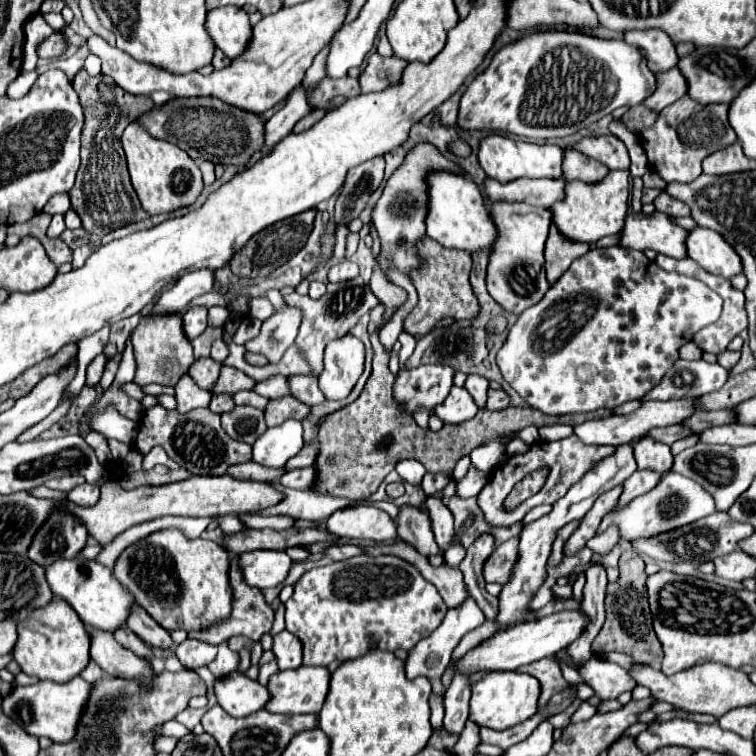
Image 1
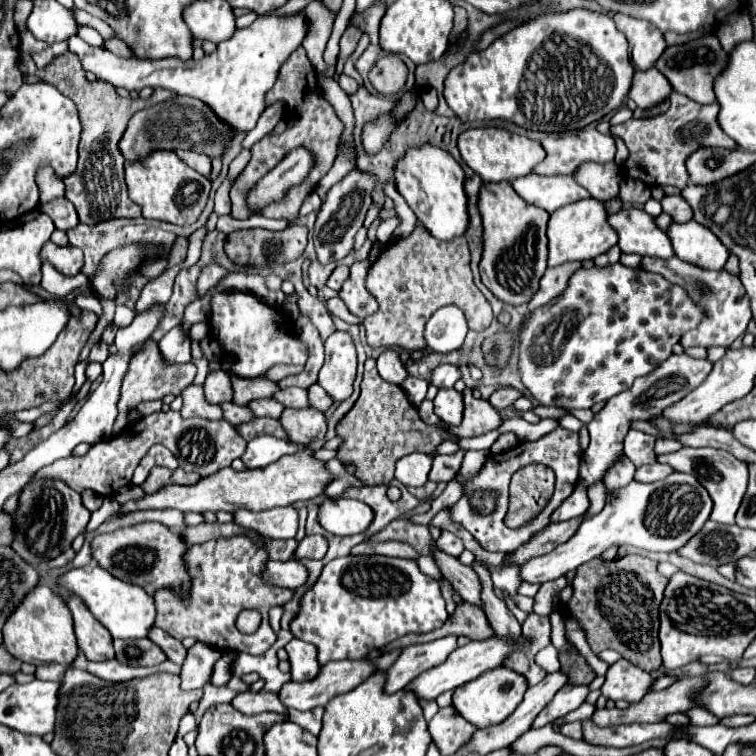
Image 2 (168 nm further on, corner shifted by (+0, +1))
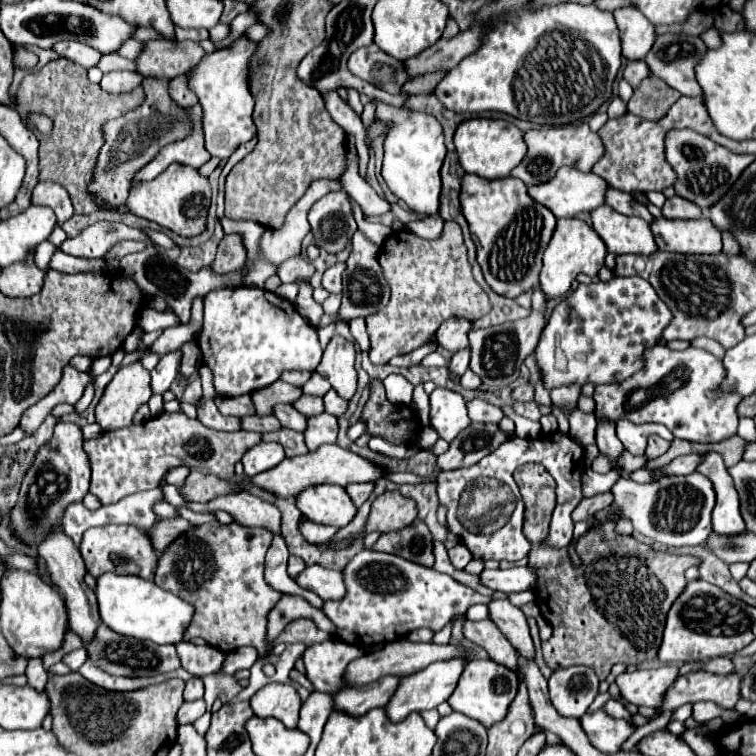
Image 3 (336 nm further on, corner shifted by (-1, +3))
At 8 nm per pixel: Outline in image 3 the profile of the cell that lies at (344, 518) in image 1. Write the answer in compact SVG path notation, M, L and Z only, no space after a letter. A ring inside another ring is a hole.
M341 485L309 487L295 497L295 503L305 519L331 527L345 527L357 513L357 507Z

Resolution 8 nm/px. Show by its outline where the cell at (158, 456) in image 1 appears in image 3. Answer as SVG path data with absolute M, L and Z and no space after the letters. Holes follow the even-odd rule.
M175 467L175 469L169 469L165 477L167 477L169 485L175 485L181 491L181 487L185 485L187 475L189 475L189 467Z

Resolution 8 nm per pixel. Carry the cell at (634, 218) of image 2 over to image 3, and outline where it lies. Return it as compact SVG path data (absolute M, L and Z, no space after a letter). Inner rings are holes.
M601 205L591 211L591 227L605 241L609 253L651 255L657 251L647 221L639 217L625 217L613 211L609 205Z

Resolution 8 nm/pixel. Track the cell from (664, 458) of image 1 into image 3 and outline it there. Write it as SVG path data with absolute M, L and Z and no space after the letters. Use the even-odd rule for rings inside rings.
M619 419L617 421L617 437L623 443L623 447L627 451L631 451L633 455L643 455L645 453L647 439L649 439L649 435L653 434L657 434L669 442L674 439L673 434L667 427L661 424L635 424L629 423L627 419Z

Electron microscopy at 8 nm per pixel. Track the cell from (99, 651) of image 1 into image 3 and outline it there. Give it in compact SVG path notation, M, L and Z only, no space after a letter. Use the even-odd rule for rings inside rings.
M57 527L57 531L53 531L53 535L49 535L49 539L45 539L45 543L37 545L37 553L47 563L47 571L51 575L53 583L57 585L59 593L65 597L65 605L67 605L67 613L69 613L69 627L77 635L81 635L85 643L89 643L93 639L93 633L95 633L97 623L99 623L101 617L99 617L99 611L97 611L95 593L83 581L83 577L85 577L85 563L83 563L83 557L79 553L79 549L63 533L63 529Z

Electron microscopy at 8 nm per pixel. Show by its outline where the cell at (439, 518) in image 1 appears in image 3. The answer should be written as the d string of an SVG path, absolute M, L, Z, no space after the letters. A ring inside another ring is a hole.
M459 543L459 545L455 545L453 549L449 549L449 559L451 559L451 563L453 563L457 569L465 569L467 563L471 561L471 551L465 549L463 543Z

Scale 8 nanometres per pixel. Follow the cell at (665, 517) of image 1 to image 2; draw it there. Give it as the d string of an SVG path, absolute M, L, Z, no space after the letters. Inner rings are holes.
M674 471L664 481L638 483L632 481L606 499L604 509L592 519L582 521L572 539L558 545L552 553L534 557L522 565L522 579L530 583L544 583L578 569L578 565L598 557L612 545L632 545L646 551L672 553L680 549L692 535L696 535L710 517L712 499L708 491L688 473Z

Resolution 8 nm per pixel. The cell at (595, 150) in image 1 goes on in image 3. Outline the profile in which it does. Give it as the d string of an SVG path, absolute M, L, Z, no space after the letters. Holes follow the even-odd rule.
M581 121L581 125L577 125L577 123L569 123L569 125L541 125L533 129L527 129L525 131L525 143L527 143L525 159L511 171L511 175L517 177L517 179L521 179L525 185L537 185L537 183L545 183L549 179L553 179L553 175L557 173L557 169L561 169L563 165L575 167L579 171L591 171L593 163L605 153L599 135L589 129L587 121Z

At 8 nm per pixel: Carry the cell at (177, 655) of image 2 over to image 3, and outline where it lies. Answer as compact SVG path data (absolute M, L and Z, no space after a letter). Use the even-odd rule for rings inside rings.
M177 643L177 653L181 657L183 669L187 669L191 675L213 675L223 669L225 663L225 653L217 651L217 647L211 645L193 645L193 643Z

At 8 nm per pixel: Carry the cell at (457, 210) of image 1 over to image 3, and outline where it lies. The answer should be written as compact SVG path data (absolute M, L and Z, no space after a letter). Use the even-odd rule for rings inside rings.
M375 99L375 119L383 121L387 127L385 135L385 159L383 159L383 179L389 189L403 199L411 211L421 215L439 213L439 193L441 193L441 177L439 169L447 155L445 137L439 121L421 111L391 107L379 99Z

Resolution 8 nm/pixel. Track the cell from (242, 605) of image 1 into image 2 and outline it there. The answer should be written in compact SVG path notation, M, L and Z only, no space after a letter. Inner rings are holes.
M232 537L220 541L208 541L204 545L192 545L184 555L188 573L192 575L192 591L186 601L180 601L170 589L162 589L154 595L156 599L156 627L170 633L174 639L194 637L206 641L218 651L236 651L262 655L274 641L276 633L270 625L268 611L274 605L284 605L292 597L292 589L274 587L262 581L260 573L264 561L268 561L266 551L254 545L248 537ZM244 609L256 609L262 615L262 623L254 635L242 635L236 629L236 617Z

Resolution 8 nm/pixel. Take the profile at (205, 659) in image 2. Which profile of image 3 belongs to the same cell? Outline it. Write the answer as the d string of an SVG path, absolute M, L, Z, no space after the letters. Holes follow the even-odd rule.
M191 679L187 681L185 685L185 701L195 701L195 699L201 699L203 697L203 683L201 679Z

